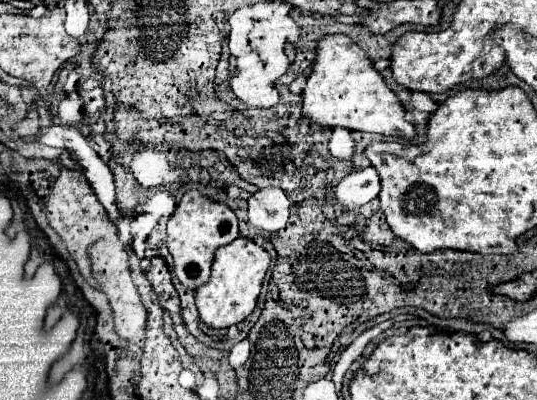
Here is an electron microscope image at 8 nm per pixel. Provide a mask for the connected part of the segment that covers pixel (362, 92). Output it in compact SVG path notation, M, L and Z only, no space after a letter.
M327 35L317 41L317 57L301 97L303 117L315 125L371 131L403 139L415 137L415 127L405 119L401 101L385 85L379 71L373 69L369 57L347 35Z

